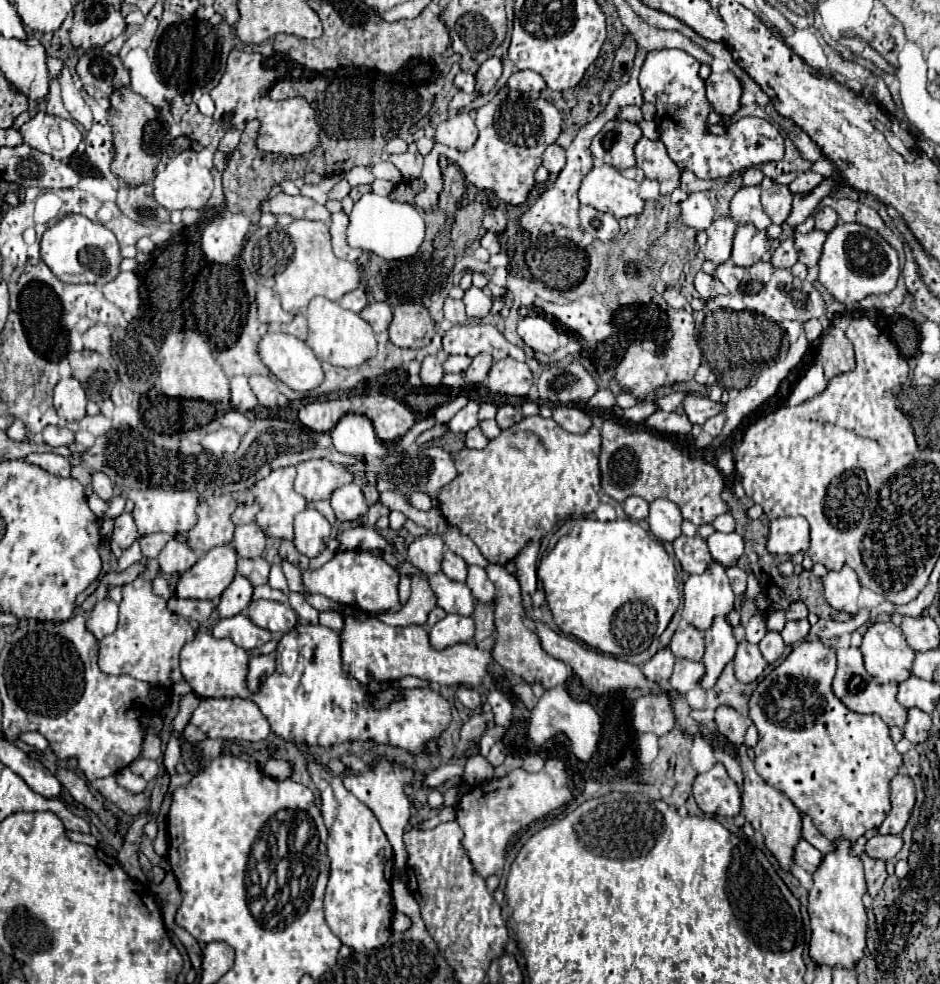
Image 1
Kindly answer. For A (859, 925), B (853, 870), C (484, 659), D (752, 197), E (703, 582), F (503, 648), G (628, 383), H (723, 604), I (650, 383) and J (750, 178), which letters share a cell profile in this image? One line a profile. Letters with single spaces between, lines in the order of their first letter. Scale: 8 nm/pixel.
A B
C
D
E H
F
G I
J

